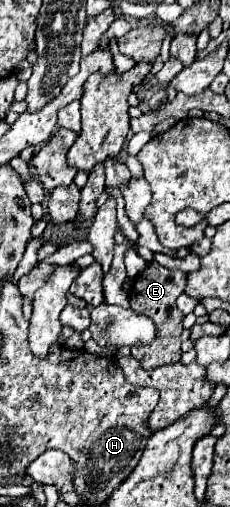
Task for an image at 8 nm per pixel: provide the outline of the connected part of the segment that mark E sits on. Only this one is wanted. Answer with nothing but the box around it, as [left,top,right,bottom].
[129,260,187,370]

